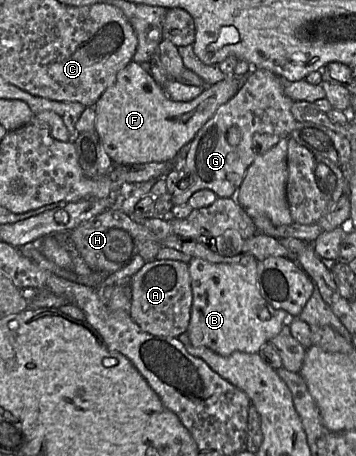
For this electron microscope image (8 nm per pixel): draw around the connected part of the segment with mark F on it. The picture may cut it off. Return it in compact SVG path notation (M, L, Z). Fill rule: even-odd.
M131 61L96 102L95 131L114 165L172 161L216 110L236 94L241 82L235 75L226 76L213 85L207 85L191 101L173 101L148 70Z

